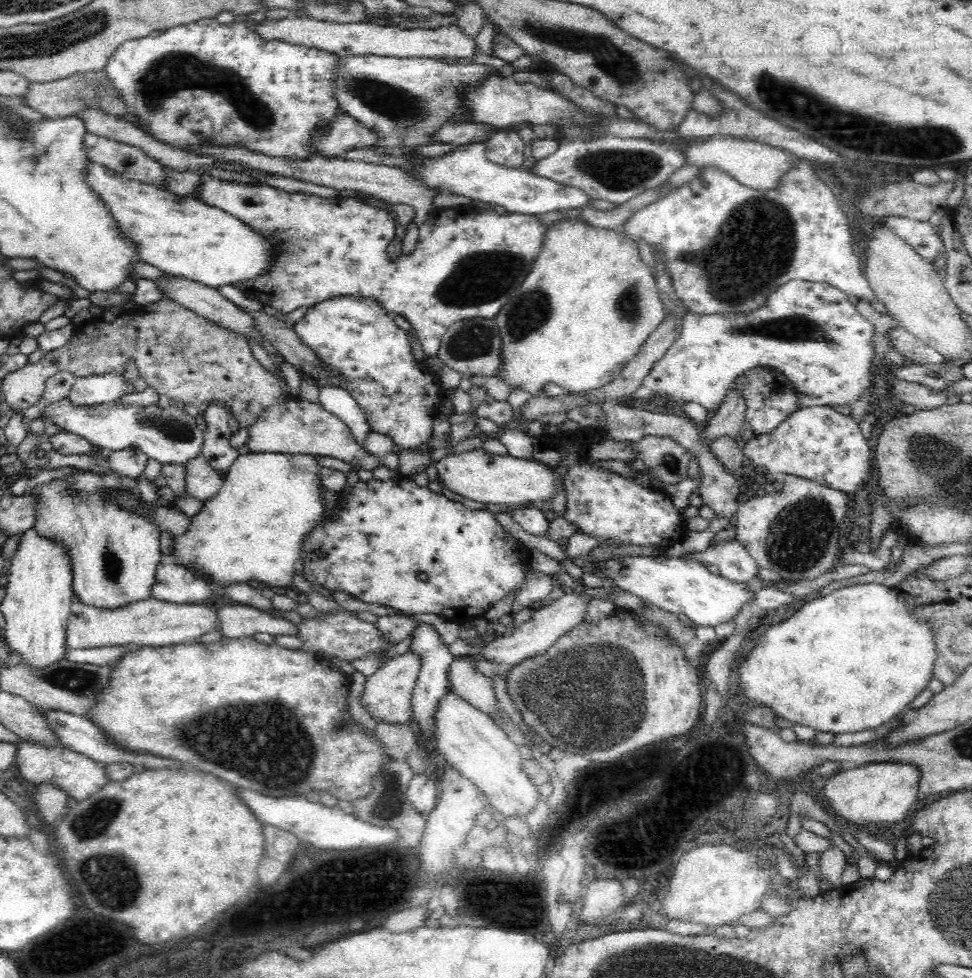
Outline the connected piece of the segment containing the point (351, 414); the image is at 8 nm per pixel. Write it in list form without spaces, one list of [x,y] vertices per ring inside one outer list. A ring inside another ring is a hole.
[[[320,387],[318,402],[325,410],[348,425],[357,443],[364,448],[364,438],[368,438],[371,432],[370,425],[368,425],[366,414],[363,413],[362,408],[359,408],[358,402],[350,396],[350,393],[342,388]]]

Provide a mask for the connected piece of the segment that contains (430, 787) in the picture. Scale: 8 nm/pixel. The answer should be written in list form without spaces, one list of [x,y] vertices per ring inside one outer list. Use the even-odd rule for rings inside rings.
[[[425,775],[412,776],[406,796],[412,806],[422,815],[428,816],[439,800],[439,785],[435,777]]]

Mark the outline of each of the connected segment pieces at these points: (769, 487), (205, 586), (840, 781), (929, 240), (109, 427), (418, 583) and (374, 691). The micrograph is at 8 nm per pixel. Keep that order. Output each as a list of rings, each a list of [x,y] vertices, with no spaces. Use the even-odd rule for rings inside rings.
[[[794,475],[780,477],[777,484],[766,484],[756,498],[744,498],[736,516],[736,541],[742,543],[758,566],[778,572],[787,582],[814,580],[834,567],[839,555],[840,526],[847,516],[847,494]]]
[[[160,564],[156,568],[156,584],[152,597],[178,604],[198,603],[213,596],[213,588],[202,577],[194,577],[182,565]]]
[[[871,762],[847,771],[836,772],[820,783],[824,797],[837,818],[860,828],[870,823],[888,826],[906,818],[910,804],[917,800],[920,769],[912,763]]]
[[[888,216],[882,219],[902,240],[906,241],[926,261],[934,263],[945,251],[944,241],[929,221],[912,220],[900,216]]]
[[[69,398],[48,404],[43,419],[62,428],[62,432],[78,434],[108,451],[137,447],[149,458],[161,464],[186,466],[202,452],[204,427],[202,419],[190,409],[180,408],[161,400],[152,406],[122,406],[117,402],[102,402],[92,406],[74,406]]]
[[[398,474],[396,478],[381,482],[372,478],[368,481],[359,481],[351,489],[341,513],[337,516],[337,519],[332,523],[332,509],[334,505],[340,500],[341,492],[332,493],[323,486],[322,499],[324,499],[324,505],[326,505],[326,512],[324,512],[324,518],[320,522],[320,526],[316,526],[308,538],[304,538],[304,546],[300,550],[300,558],[304,558],[303,564],[303,576],[304,578],[314,584],[324,585],[329,590],[344,590],[348,594],[358,598],[364,602],[372,604],[380,604],[382,606],[391,606],[398,612],[416,616],[416,614],[437,614],[444,619],[452,620],[458,624],[473,620],[477,617],[484,617],[484,614],[500,600],[504,600],[506,597],[515,596],[520,590],[520,586],[524,584],[526,580],[526,574],[530,572],[531,567],[528,560],[528,550],[505,529],[505,526],[500,524],[498,517],[495,515],[494,508],[490,510],[474,510],[465,506],[460,501],[452,501],[444,495],[432,492],[429,488],[420,488],[416,485],[416,482],[412,478],[402,476]],[[315,550],[324,552],[324,556],[318,557],[314,554]],[[418,572],[426,572],[428,579],[426,581],[418,579]]]
[[[414,651],[398,655],[385,661],[378,670],[367,677],[364,686],[364,692],[360,696],[360,703],[365,706],[364,709],[372,715],[374,721],[386,721],[391,723],[413,723],[413,708],[411,700],[413,690],[422,668],[422,657]]]

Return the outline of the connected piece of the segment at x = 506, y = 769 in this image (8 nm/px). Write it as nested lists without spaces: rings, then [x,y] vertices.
[[[452,690],[440,698],[434,719],[436,730],[432,737],[436,740],[435,754],[443,755],[446,764],[472,781],[484,793],[493,810],[498,810],[503,816],[526,816],[536,809],[538,788],[522,768],[519,746],[508,738],[491,716]]]

